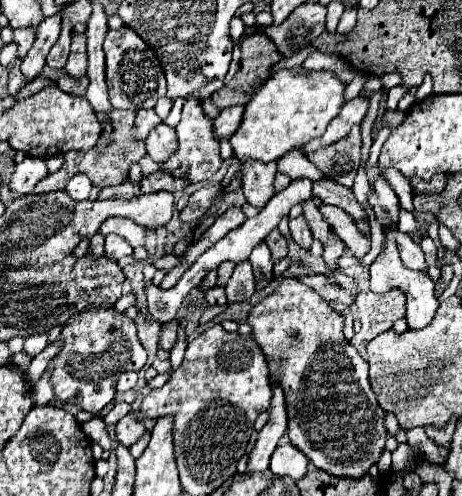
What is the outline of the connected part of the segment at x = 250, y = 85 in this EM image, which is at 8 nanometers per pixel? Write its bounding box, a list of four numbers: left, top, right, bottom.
[214,33,282,109]

